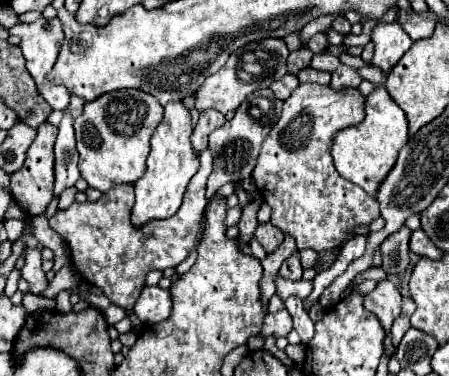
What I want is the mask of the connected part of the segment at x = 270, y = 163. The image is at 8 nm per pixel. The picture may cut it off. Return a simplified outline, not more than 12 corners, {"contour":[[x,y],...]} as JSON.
{"contour":[[304,83],[252,177],[300,251],[336,249],[380,217],[340,177],[336,133],[358,89]]}

